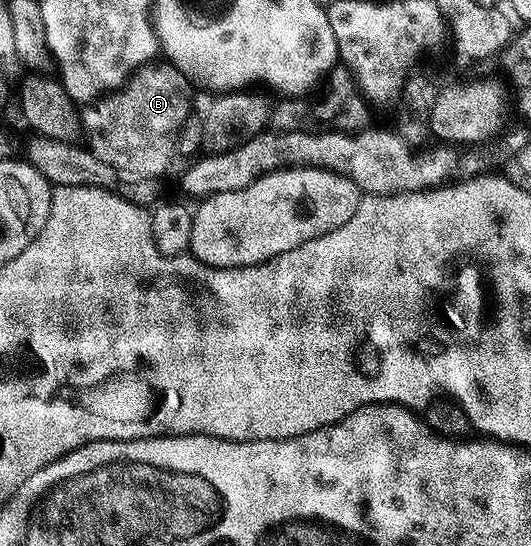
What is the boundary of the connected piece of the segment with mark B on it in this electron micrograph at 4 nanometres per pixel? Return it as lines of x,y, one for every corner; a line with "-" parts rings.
149,64
140,67
111,96
97,98
95,102
85,105
82,110
82,134
88,141
86,146
94,156
112,165
124,176
139,176
141,179
155,179
172,162
172,153
176,150
181,137
183,121
193,113
192,90
190,79
176,66

